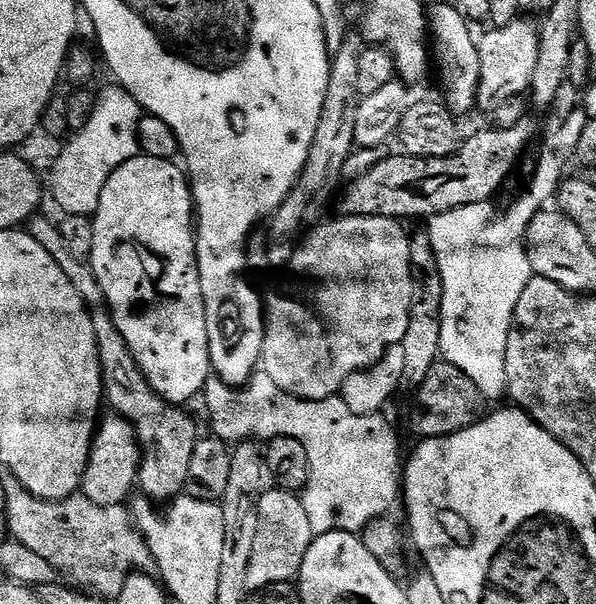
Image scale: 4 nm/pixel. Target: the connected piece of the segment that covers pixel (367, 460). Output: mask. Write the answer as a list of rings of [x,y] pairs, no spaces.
[[[261,369],[256,370],[255,374],[246,385],[241,387],[230,387],[223,379],[212,377],[207,380],[201,392],[201,400],[207,406],[207,415],[211,418],[211,431],[210,434],[216,439],[224,441],[228,445],[238,444],[240,441],[255,440],[266,441],[273,437],[293,437],[297,441],[301,441],[301,445],[305,445],[305,454],[309,457],[309,481],[306,487],[301,492],[303,500],[303,508],[305,509],[305,517],[309,517],[309,525],[306,530],[312,536],[324,535],[325,533],[333,533],[334,531],[349,531],[352,533],[361,533],[367,527],[367,522],[370,519],[377,519],[386,516],[390,511],[389,509],[394,505],[396,499],[401,495],[401,459],[399,463],[399,443],[397,435],[392,425],[383,417],[384,414],[378,413],[376,415],[362,416],[353,413],[349,409],[345,401],[340,397],[332,397],[330,399],[299,399],[295,395],[282,391],[281,388],[269,378]]]

